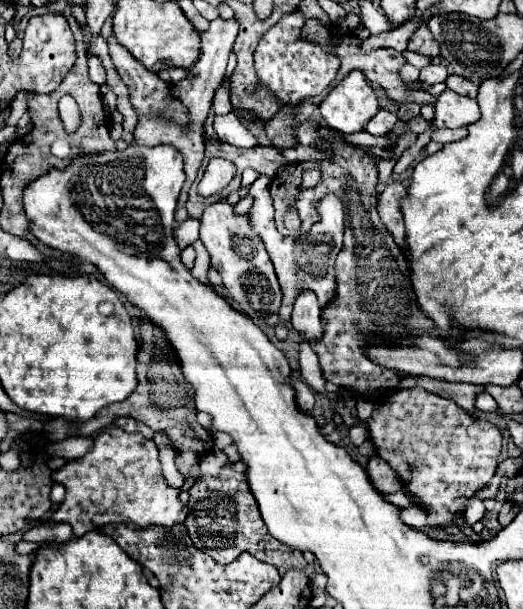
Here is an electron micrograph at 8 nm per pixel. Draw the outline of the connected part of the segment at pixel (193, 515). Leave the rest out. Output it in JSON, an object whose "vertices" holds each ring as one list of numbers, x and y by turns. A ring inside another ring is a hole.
{"vertices":[[227,465,221,469,217,477,203,475,189,489,189,513,185,519,185,527,193,539,193,545,209,553,217,563,231,563,239,557,239,553,249,551,257,559,275,565,281,573,289,569,303,569,307,563,301,551,293,551,273,539,261,519,257,501,249,491,247,479,243,473,231,471]]}

